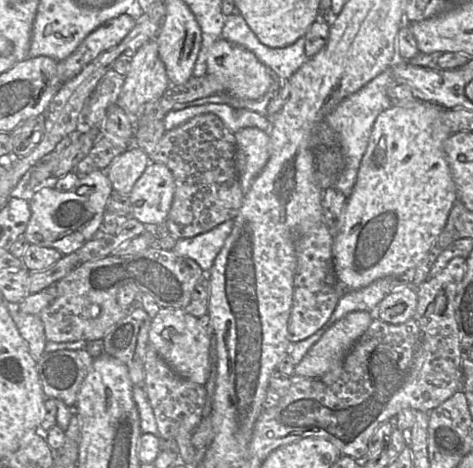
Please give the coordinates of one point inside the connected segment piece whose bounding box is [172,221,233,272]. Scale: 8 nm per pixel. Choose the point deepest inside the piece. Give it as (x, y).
(203, 248)

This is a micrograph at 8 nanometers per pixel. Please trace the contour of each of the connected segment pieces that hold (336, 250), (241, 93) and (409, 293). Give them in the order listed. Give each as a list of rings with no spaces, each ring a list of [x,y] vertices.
[[[420,102],[412,108],[391,106],[381,112],[376,118],[366,151],[358,169],[355,184],[349,194],[342,216],[340,217],[340,227],[334,233],[332,248],[334,272],[343,293],[367,287],[380,279],[394,278],[411,272],[427,257],[440,234],[443,232],[449,214],[457,201],[456,186],[443,149],[445,140],[453,134],[442,122],[442,115],[445,113],[445,109],[446,108],[438,104]]]
[[[224,38],[216,40],[210,47],[206,66],[207,75],[214,76],[222,84],[224,93],[236,98],[259,99],[276,81],[270,70],[251,51]]]
[[[400,288],[388,293],[371,315],[383,323],[401,325],[414,315],[416,307],[417,294],[410,288]]]

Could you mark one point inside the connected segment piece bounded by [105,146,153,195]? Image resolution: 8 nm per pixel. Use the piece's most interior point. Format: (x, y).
(125, 169)

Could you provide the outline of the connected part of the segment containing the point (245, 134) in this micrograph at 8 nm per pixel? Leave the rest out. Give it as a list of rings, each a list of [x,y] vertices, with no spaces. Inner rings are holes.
[[[246,127],[235,133],[235,139],[235,167],[242,192],[246,194],[270,157],[270,136],[261,129]]]

